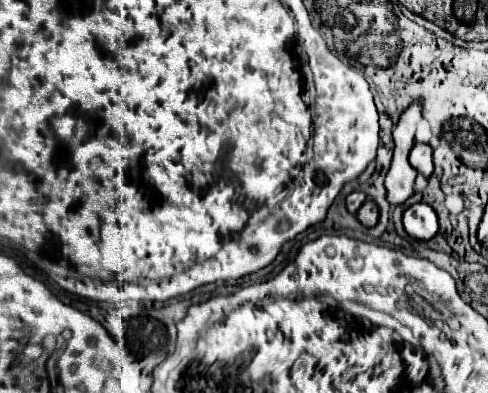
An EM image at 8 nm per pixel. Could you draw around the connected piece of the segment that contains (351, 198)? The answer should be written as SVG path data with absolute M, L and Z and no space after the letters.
M351 192L347 198L345 198L345 202L347 202L347 210L351 212L351 214L357 214L357 210L361 208L361 204L367 200L367 196L363 194L363 192Z

